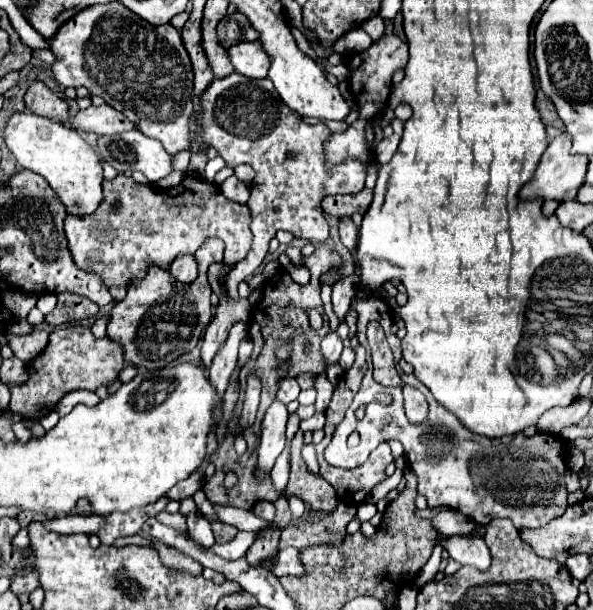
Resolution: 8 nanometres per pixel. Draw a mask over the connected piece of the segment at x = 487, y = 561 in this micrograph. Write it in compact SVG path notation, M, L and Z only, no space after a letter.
M447 537L439 541L451 555L451 559L461 565L471 565L479 571L487 571L491 567L491 553L483 541L483 537Z

